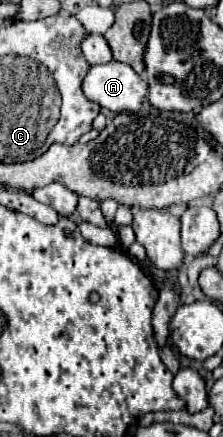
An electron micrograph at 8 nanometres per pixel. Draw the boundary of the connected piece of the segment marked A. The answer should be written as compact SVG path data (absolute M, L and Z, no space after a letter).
M108 62L90 66L90 74L84 78L84 94L92 102L98 102L110 112L138 112L148 96L146 80L122 62Z

